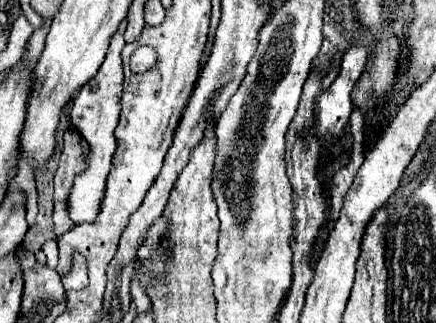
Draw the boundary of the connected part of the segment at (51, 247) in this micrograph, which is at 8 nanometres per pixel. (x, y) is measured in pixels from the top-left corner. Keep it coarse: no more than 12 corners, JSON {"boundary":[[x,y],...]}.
{"boundary":[[49,240],[42,251],[47,258],[47,266],[56,269],[58,247],[56,240]]}

